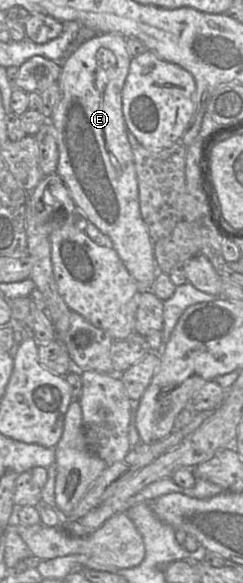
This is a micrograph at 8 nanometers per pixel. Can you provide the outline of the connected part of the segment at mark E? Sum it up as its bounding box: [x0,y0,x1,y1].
[48,34,158,289]

